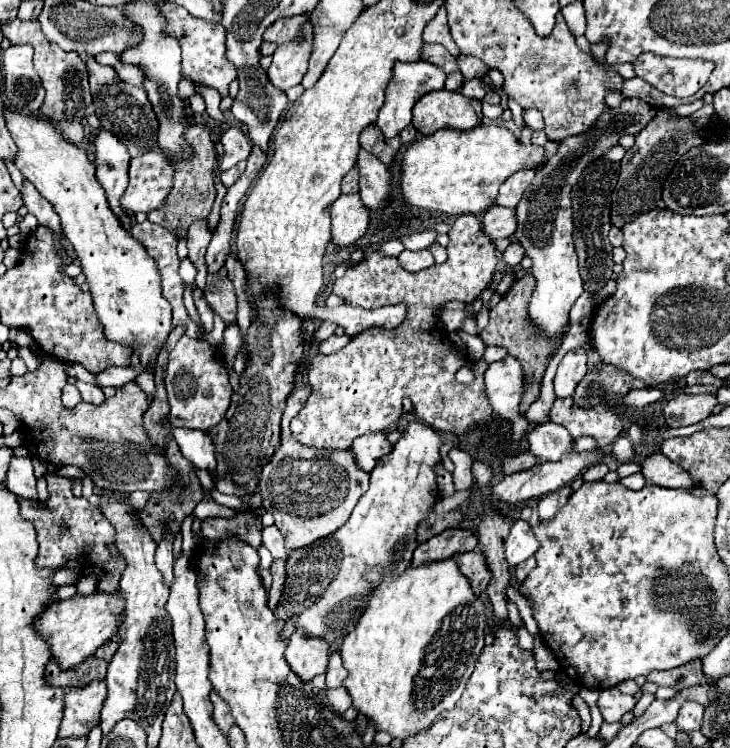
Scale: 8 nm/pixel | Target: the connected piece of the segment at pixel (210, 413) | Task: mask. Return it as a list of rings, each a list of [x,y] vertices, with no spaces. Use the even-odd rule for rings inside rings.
[[[182,336],[174,350],[170,352],[166,370],[166,390],[170,402],[170,424],[176,428],[196,428],[208,432],[226,414],[230,406],[232,388],[228,382],[228,372],[222,366],[222,352],[210,346],[206,340],[194,340]]]

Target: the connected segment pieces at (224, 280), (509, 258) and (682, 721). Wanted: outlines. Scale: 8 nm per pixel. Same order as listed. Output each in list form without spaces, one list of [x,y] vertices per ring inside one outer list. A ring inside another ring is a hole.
[[[208,274],[204,300],[208,302],[212,312],[218,314],[226,324],[232,324],[236,320],[236,292],[228,276]]]
[[[512,242],[512,244],[504,250],[502,258],[504,258],[504,262],[506,262],[506,264],[520,264],[520,260],[524,258],[524,248],[522,248],[520,244]]]
[[[686,702],[686,704],[680,708],[680,714],[678,714],[678,718],[676,718],[678,730],[680,730],[680,732],[700,730],[702,716],[704,716],[704,706],[700,706],[700,704],[696,704],[696,702]]]

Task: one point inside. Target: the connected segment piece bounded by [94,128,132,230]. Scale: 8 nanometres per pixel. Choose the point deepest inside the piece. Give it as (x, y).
(112, 159)

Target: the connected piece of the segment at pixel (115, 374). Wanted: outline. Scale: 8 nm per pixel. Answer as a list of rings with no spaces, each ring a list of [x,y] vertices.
[[[138,366],[138,368],[108,368],[108,370],[102,370],[100,374],[94,374],[94,378],[96,378],[96,382],[100,384],[100,386],[114,386],[114,388],[120,388],[120,386],[124,386],[124,384],[128,384],[128,382],[132,382],[140,372],[144,372],[144,368],[142,366]]]

